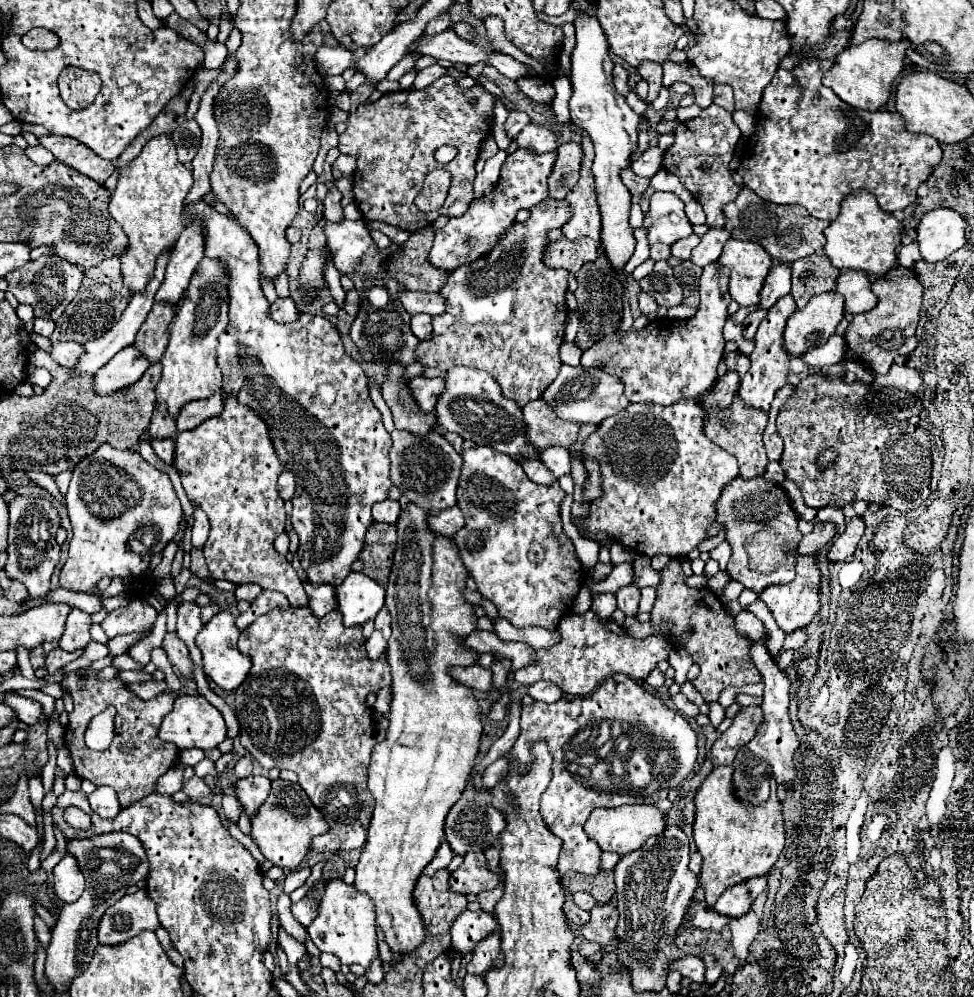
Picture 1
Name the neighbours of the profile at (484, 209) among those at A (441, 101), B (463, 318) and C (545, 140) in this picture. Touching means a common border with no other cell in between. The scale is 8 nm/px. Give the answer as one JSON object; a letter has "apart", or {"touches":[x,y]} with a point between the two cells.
{"A":{"touches":[464,212]},"B":{"touches":[487,253]},"C":{"touches":[536,150]}}

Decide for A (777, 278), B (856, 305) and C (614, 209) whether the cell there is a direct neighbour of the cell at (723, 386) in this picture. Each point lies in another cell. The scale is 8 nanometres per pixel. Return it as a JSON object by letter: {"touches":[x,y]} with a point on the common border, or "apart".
{"A":"apart","B":"apart","C":"apart"}

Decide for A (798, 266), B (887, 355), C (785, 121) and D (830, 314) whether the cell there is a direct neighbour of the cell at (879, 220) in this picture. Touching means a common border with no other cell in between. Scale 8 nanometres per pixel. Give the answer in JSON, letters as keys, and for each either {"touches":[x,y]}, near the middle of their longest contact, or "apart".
{"A":{"touches":[831,262]},"B":{"touches":[885,273]},"C":{"touches":[869,192]},"D":"apart"}

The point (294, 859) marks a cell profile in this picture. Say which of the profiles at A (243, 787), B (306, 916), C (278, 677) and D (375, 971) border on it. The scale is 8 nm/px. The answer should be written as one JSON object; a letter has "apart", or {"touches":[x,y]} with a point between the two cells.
{"A":{"touches":[263,803]},"B":"apart","C":{"touches":[317,810]},"D":"apart"}

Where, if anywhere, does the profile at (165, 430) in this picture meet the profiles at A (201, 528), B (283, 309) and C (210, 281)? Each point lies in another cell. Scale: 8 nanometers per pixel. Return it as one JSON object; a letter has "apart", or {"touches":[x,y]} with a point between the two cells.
{"A":"apart","B":"apart","C":{"touches":[166,409]}}

